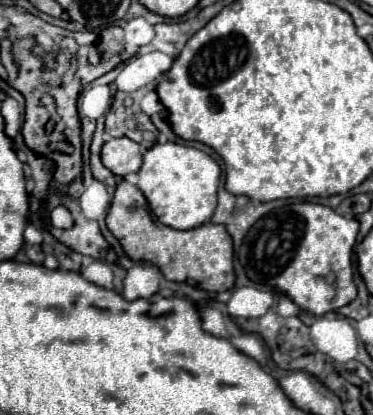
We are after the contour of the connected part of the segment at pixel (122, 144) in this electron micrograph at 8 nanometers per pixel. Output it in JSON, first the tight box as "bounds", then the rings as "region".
{"bounds":[101,138,141,176],"region":[[[111,138],[101,150],[101,162],[117,176],[127,176],[141,168],[141,146],[129,138]]]}

